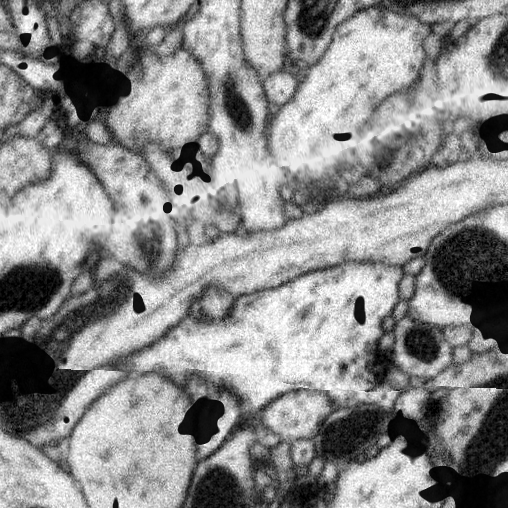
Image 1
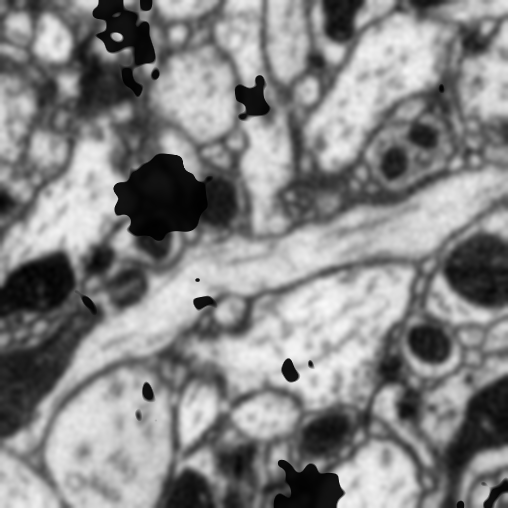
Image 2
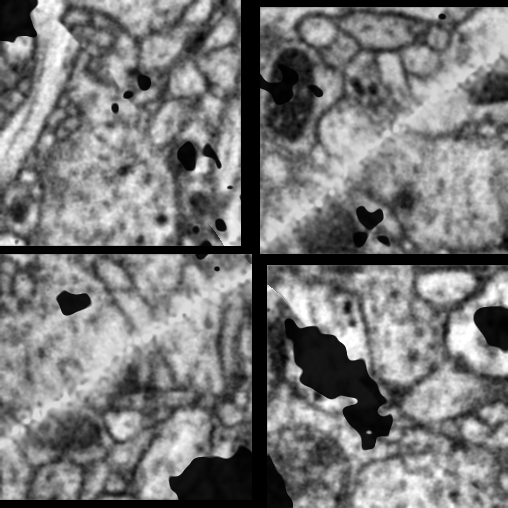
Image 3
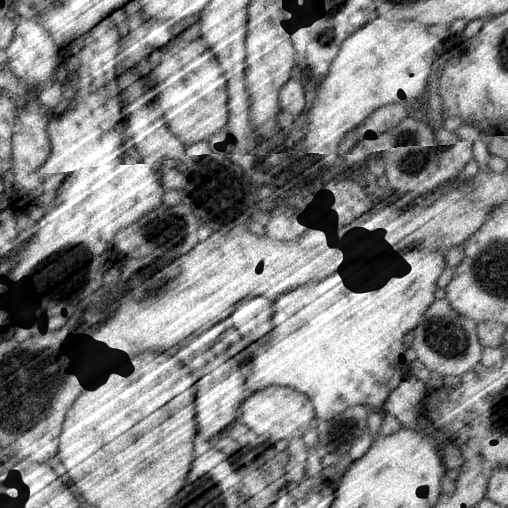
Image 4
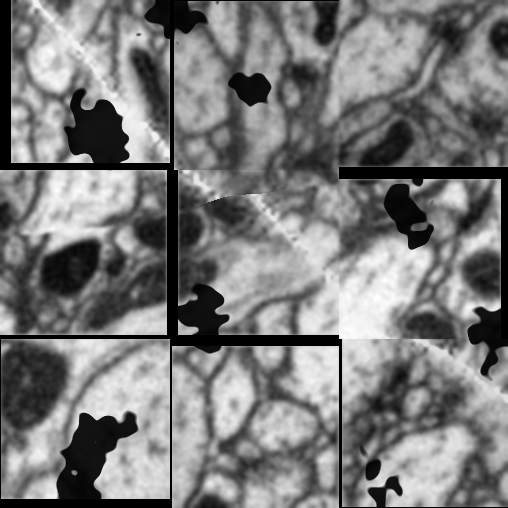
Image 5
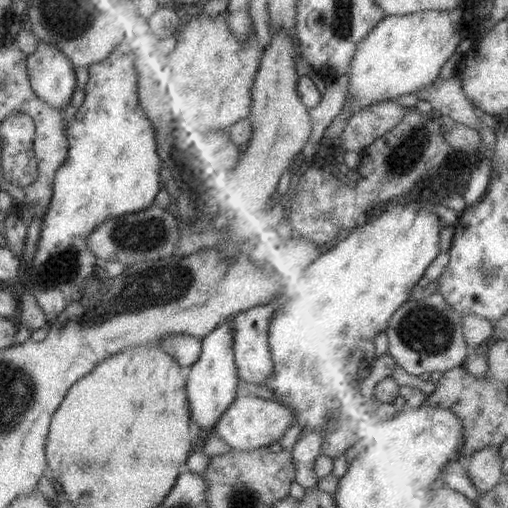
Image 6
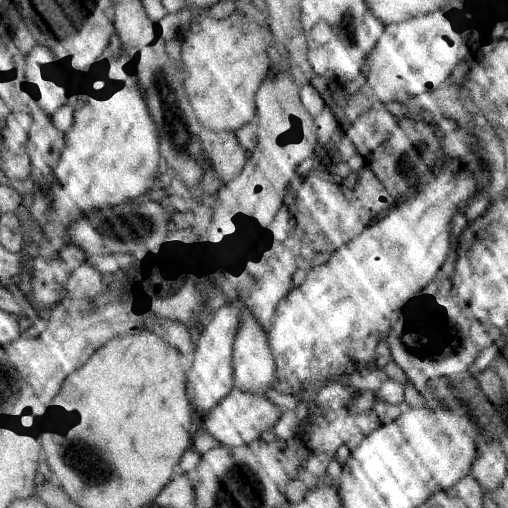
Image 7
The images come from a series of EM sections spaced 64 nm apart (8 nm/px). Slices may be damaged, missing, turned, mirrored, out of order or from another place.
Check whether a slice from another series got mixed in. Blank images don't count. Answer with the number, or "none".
3

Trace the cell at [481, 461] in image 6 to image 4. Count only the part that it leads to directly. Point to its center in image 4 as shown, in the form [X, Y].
[504, 488]

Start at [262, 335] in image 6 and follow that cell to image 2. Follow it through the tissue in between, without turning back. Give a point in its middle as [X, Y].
[231, 312]

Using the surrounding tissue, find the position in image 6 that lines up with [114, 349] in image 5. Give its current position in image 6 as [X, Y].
[93, 362]

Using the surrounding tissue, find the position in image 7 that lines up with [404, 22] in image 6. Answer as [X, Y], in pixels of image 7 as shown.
[408, 29]

